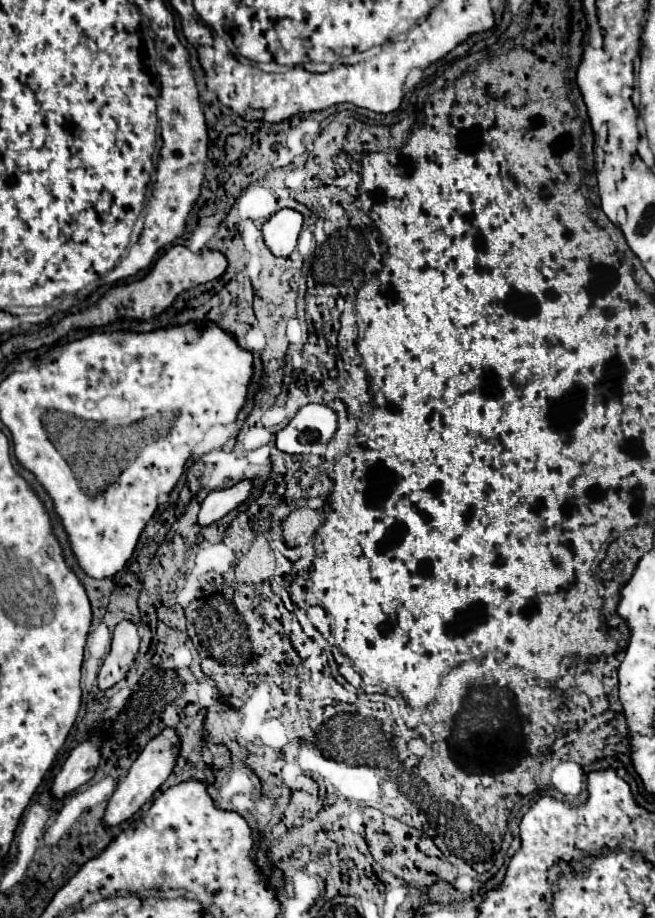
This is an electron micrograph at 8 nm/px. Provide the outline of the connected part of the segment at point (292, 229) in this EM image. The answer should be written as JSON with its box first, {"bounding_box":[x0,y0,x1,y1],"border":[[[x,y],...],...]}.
{"bounding_box":[262,209,302,257],"border":[[[280,209],[262,225],[266,245],[276,257],[288,257],[296,249],[298,233],[302,227],[302,213],[296,209]]]}

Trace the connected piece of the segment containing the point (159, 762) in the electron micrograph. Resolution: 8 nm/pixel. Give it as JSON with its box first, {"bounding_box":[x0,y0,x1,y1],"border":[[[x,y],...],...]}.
{"bounding_box":[104,727,180,825],"border":[[[166,727],[154,739],[150,739],[148,745],[144,747],[144,751],[132,763],[128,775],[118,783],[114,795],[110,797],[106,817],[104,817],[106,825],[120,825],[122,821],[130,819],[160,789],[160,785],[168,779],[168,775],[172,773],[172,767],[178,761],[178,755],[180,755],[180,735],[178,735],[176,729]]]}

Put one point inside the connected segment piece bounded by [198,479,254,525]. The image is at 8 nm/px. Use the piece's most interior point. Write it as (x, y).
(218, 503)

